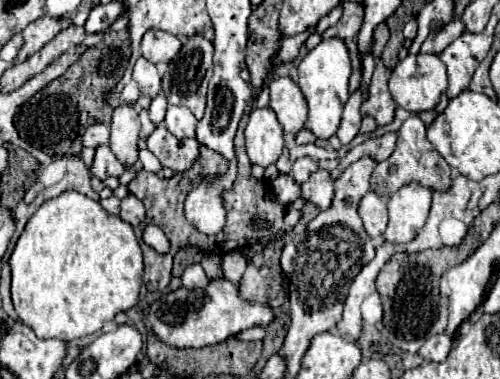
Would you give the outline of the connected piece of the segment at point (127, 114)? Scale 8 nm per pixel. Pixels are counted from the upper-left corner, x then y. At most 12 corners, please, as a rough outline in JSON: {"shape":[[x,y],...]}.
{"shape":[[116,107],[110,149],[126,169],[138,161],[138,111]]}

